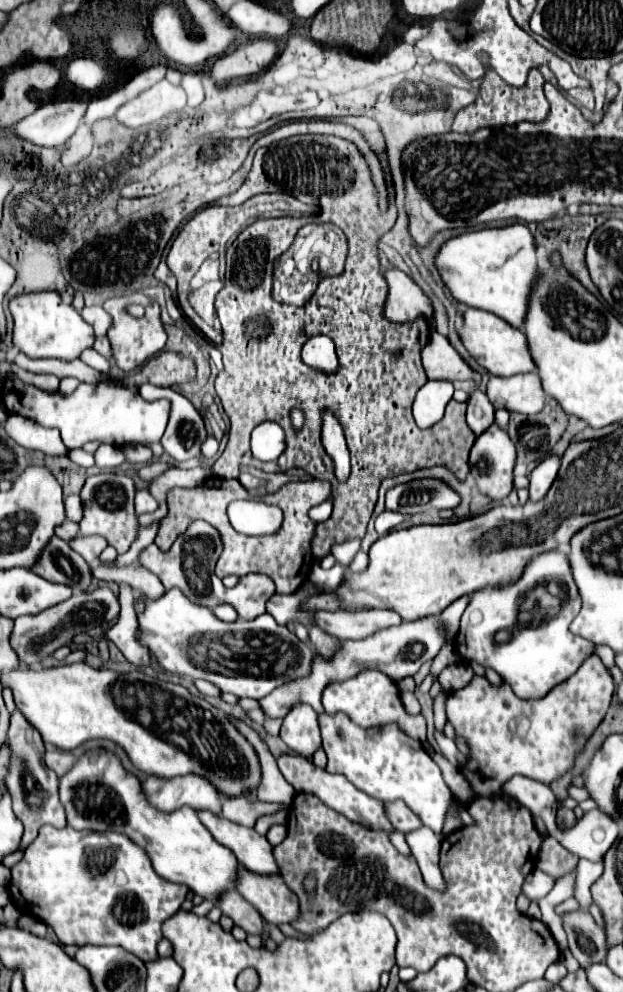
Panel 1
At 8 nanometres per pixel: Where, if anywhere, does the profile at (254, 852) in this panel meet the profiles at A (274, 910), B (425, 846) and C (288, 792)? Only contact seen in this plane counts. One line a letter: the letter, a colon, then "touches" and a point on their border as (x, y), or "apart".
A: touches (257, 872)
B: apart
C: apart

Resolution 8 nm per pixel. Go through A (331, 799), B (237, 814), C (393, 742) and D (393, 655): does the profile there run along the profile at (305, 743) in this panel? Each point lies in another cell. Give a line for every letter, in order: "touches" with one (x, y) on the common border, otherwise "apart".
A: touches (299, 755)
B: apart
C: touches (319, 731)
D: touches (302, 703)

